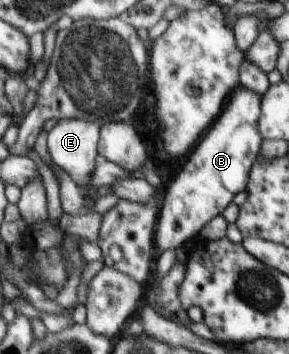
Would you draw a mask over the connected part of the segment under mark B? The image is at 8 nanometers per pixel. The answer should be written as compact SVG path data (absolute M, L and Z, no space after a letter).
M239 87L228 97L222 113L194 145L192 154L176 179L162 190L155 231L156 255L161 255L166 250L175 250L180 246L185 247L187 244L191 244L191 240L199 236L201 229L230 205L237 193L247 189L249 173L259 155L260 144L263 140L262 134L259 132L260 116L261 99L248 88Z

